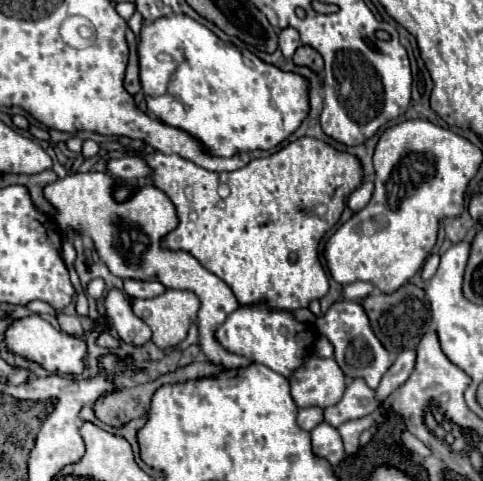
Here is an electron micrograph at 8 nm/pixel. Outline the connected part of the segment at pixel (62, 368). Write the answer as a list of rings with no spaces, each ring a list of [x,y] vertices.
[[[30,315],[30,317],[24,317],[24,319],[16,319],[6,331],[6,345],[12,353],[24,355],[32,361],[38,361],[52,373],[76,375],[76,373],[82,373],[82,369],[84,369],[86,343],[78,337],[72,337],[72,335],[66,335],[64,331],[54,329],[40,315]]]

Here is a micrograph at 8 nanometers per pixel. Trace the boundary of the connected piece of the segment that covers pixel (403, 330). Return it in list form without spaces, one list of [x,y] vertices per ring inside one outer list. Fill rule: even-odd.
[[[412,283],[402,285],[392,295],[390,293],[372,293],[372,295],[368,295],[368,299],[362,301],[362,305],[364,305],[364,309],[366,309],[368,317],[370,317],[370,323],[372,323],[372,329],[376,333],[376,337],[382,341],[382,345],[392,355],[396,355],[396,353],[400,353],[404,349],[414,349],[418,345],[420,337],[424,335],[426,325],[432,319],[430,301],[428,301],[424,289],[420,289],[420,287],[412,285]]]

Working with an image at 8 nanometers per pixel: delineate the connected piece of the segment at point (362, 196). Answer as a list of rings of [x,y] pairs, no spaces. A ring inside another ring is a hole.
[[[366,181],[358,191],[354,191],[350,195],[350,207],[354,211],[359,211],[364,208],[370,201],[374,191],[374,184],[372,181]]]

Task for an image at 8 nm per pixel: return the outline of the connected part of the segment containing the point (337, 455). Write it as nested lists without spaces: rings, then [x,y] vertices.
[[[322,421],[316,429],[312,429],[312,447],[318,455],[328,459],[332,465],[338,465],[346,457],[338,429],[328,425],[326,421]]]

